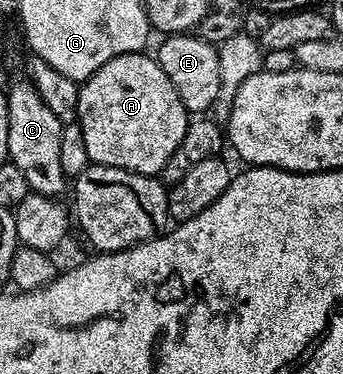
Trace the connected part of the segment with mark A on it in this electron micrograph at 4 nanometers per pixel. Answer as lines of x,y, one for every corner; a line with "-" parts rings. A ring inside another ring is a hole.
147,52
118,55
107,61
94,75
80,85
80,94
76,100
75,120
82,127
82,139
86,143
86,155
94,165
122,167
135,173
149,175
163,174
166,159
174,155
178,143
182,143
182,135
186,135
186,127
190,120
188,108
178,99
178,91
174,91
174,83
166,79
166,71
158,64
155,56

